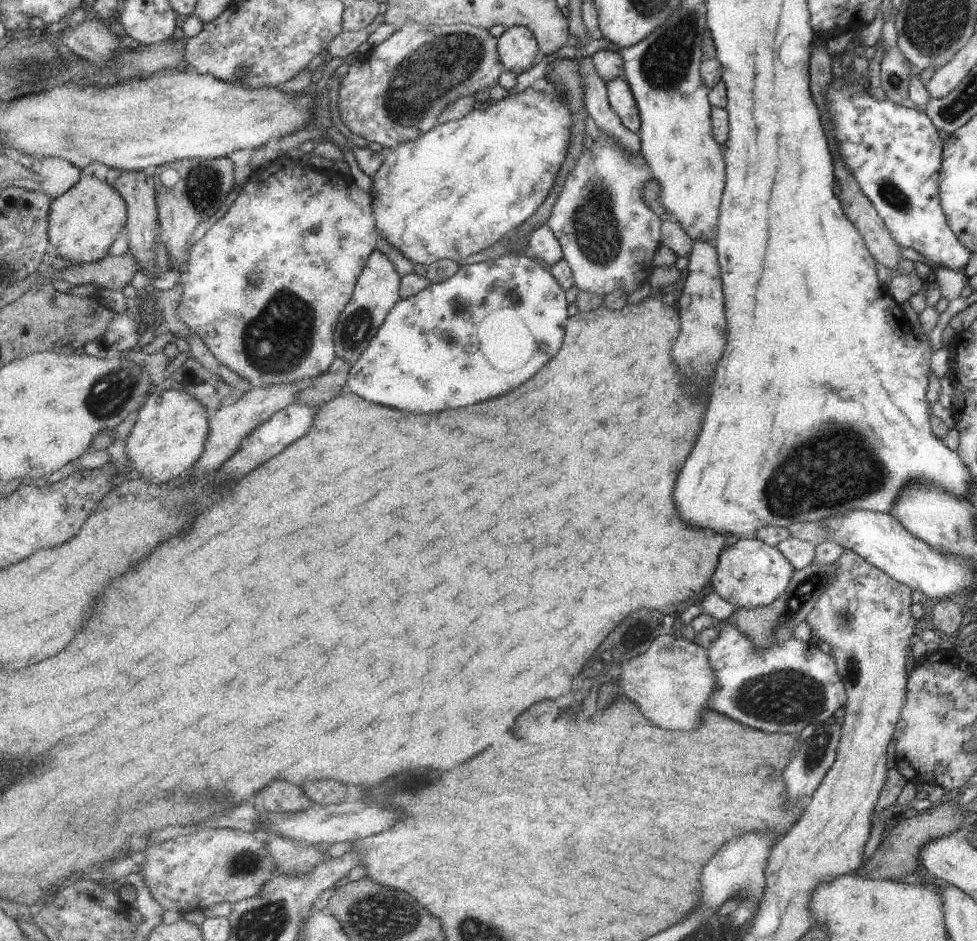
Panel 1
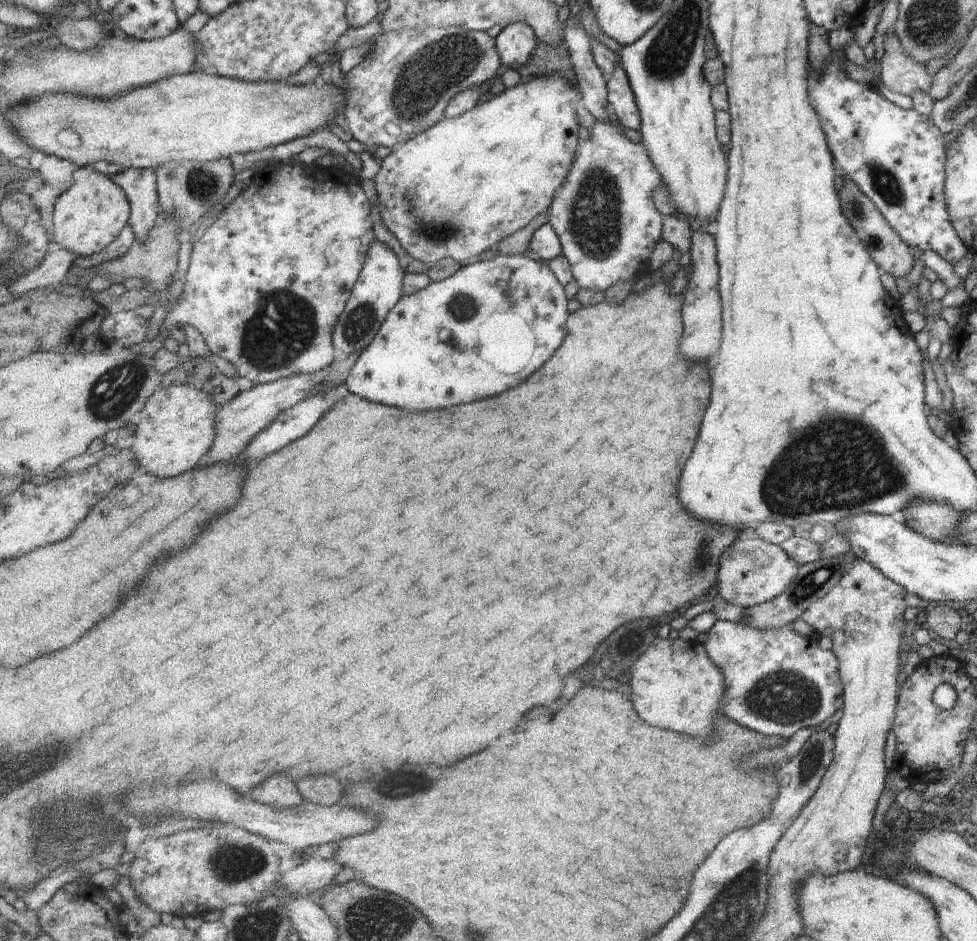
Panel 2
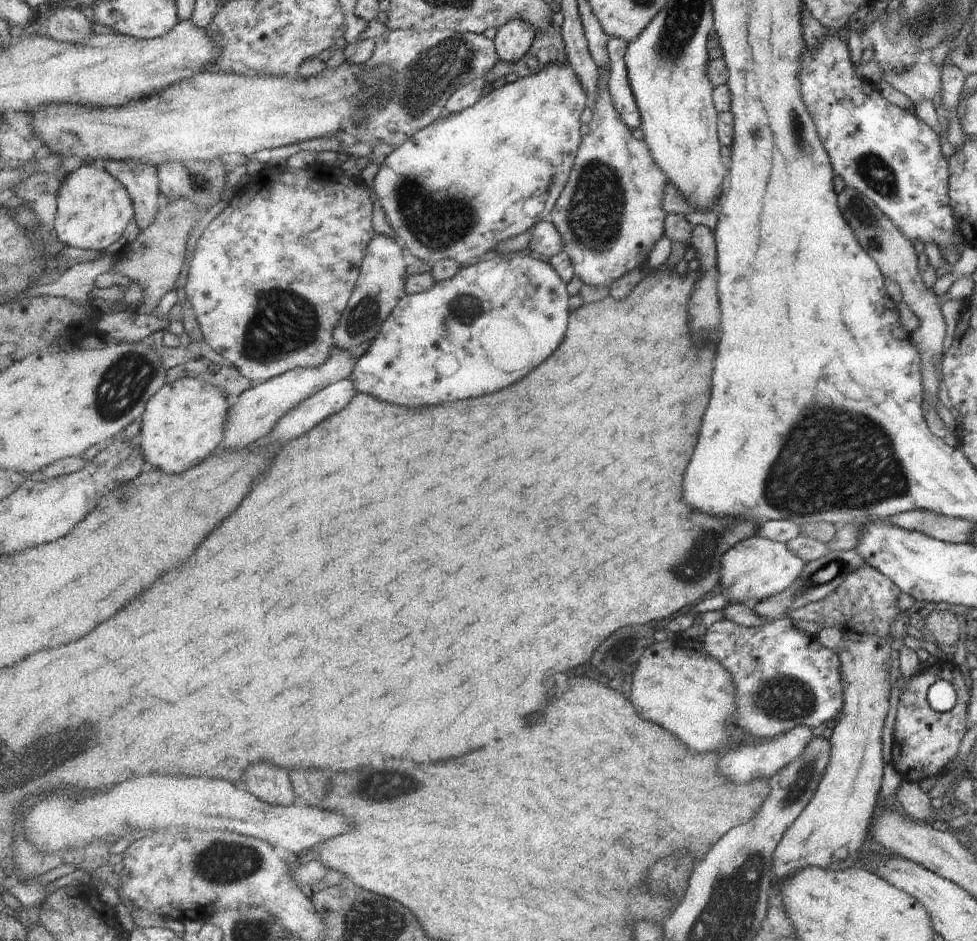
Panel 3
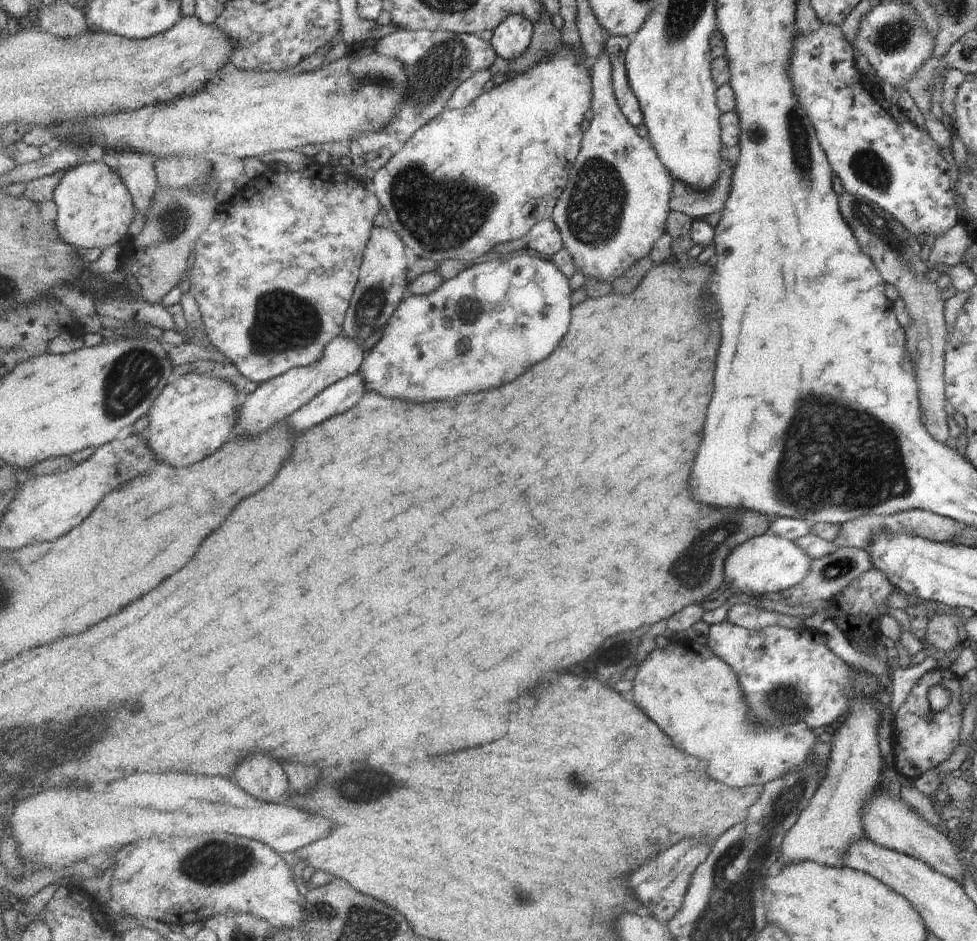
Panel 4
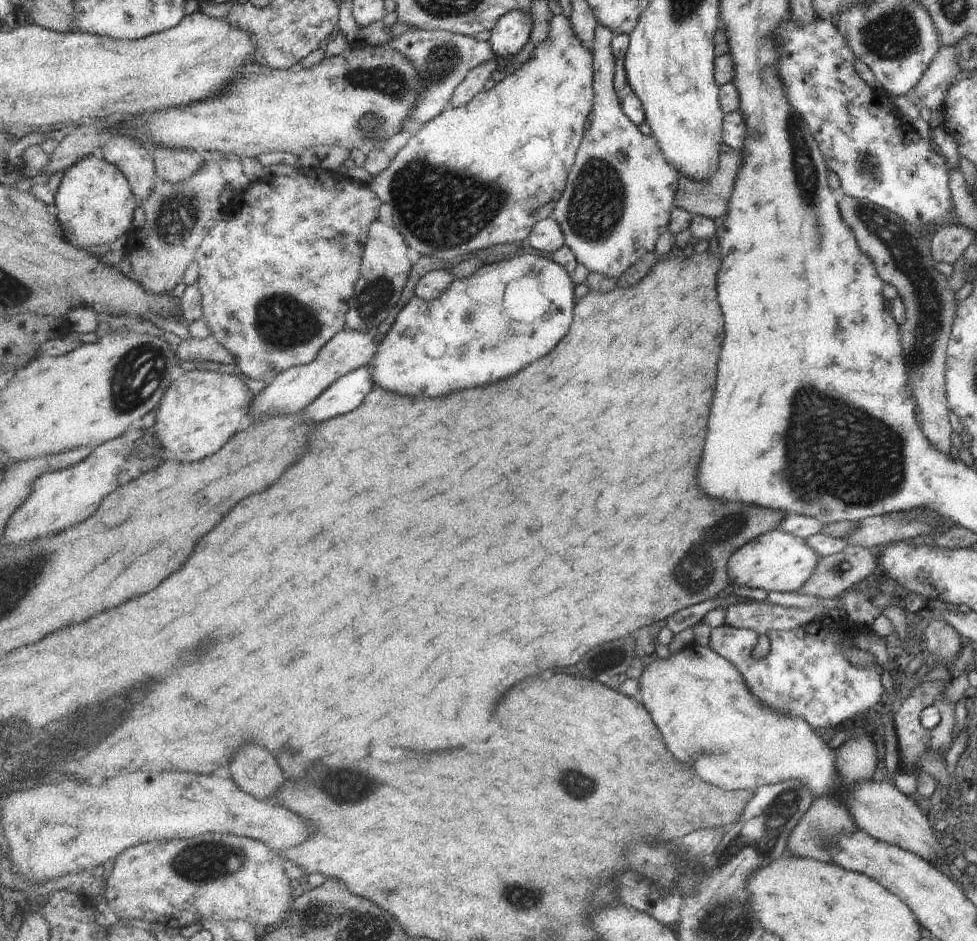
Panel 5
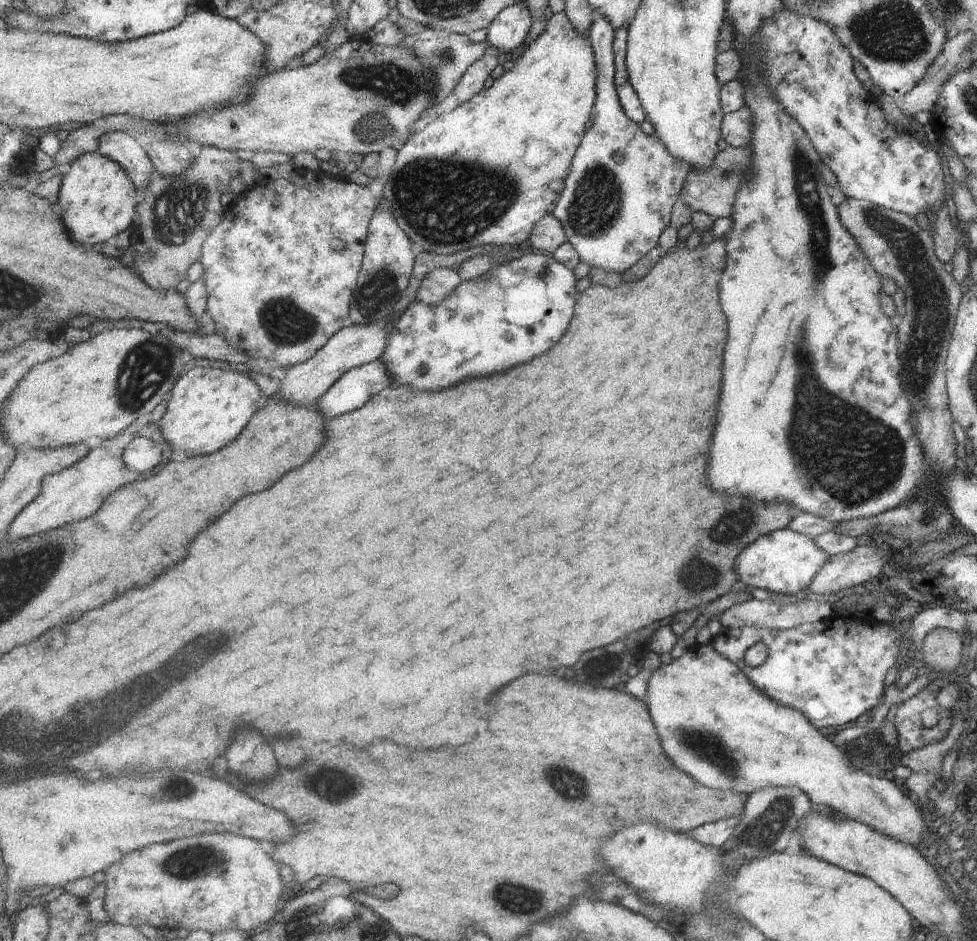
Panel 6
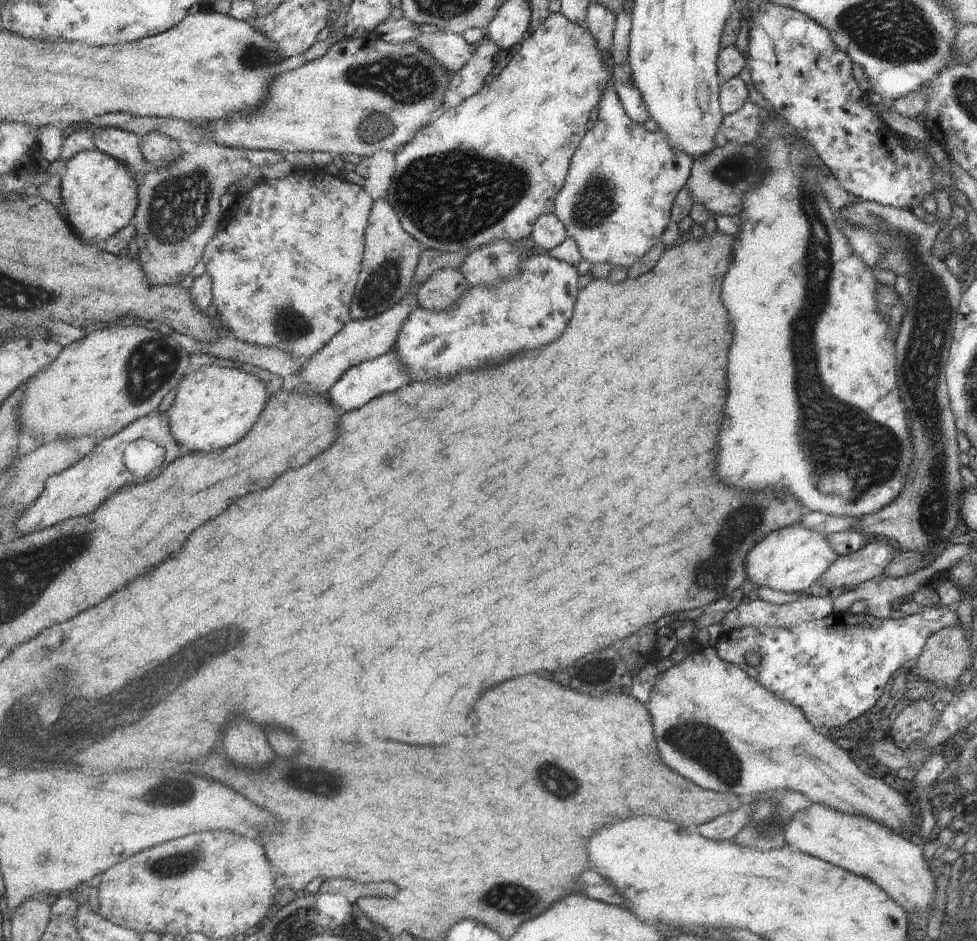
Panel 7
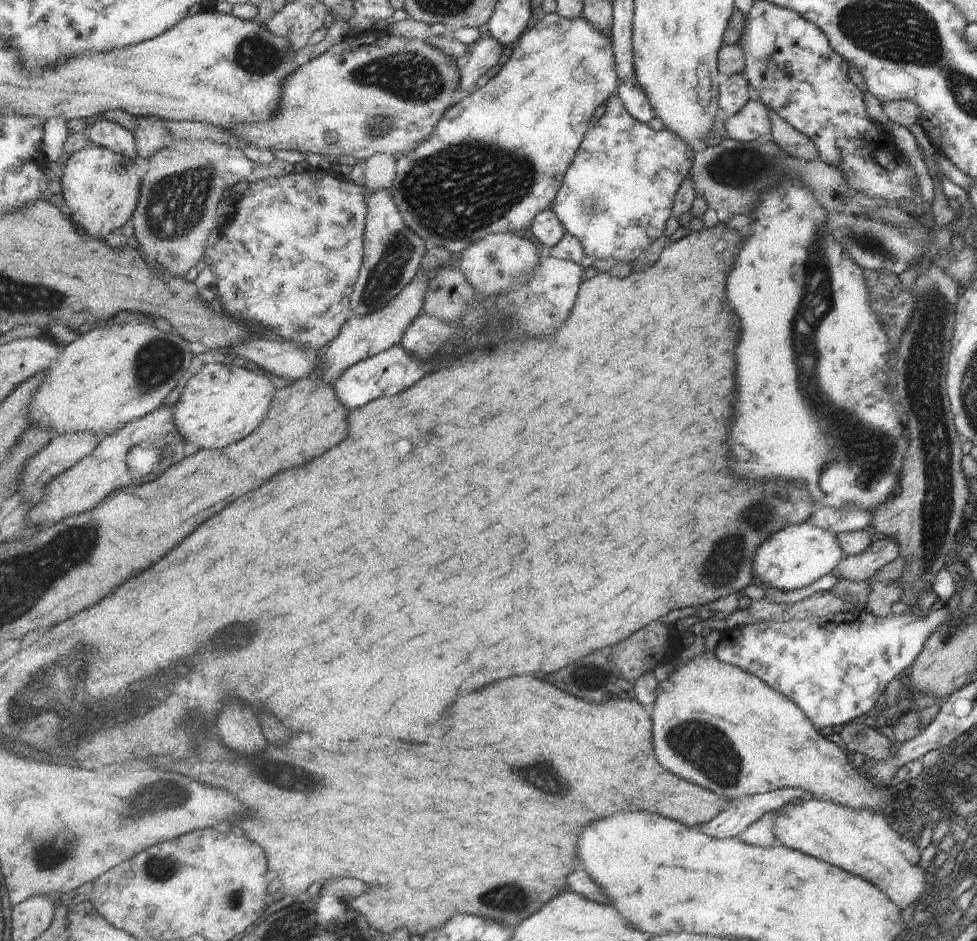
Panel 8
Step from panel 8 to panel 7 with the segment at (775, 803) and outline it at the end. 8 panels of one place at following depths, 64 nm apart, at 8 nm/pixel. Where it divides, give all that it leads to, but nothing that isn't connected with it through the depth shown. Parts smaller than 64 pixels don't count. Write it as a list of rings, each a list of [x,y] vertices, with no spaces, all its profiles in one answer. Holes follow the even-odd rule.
[[[743,800],[742,805],[737,810],[727,812],[719,818],[714,818],[713,821],[695,827],[694,831],[697,834],[702,834],[703,838],[707,840],[714,840],[715,842],[729,841],[745,824],[749,824],[751,812],[753,812],[753,808],[749,806],[748,800]]]

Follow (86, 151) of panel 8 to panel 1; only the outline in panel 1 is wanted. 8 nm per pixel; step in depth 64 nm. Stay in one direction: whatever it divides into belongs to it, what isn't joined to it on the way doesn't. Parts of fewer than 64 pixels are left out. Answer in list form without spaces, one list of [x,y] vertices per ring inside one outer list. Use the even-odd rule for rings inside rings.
[[[83,174],[83,178],[69,192],[54,199],[50,208],[48,231],[51,254],[79,265],[96,263],[109,257],[111,246],[124,233],[127,212],[127,203],[111,184],[94,175]]]

